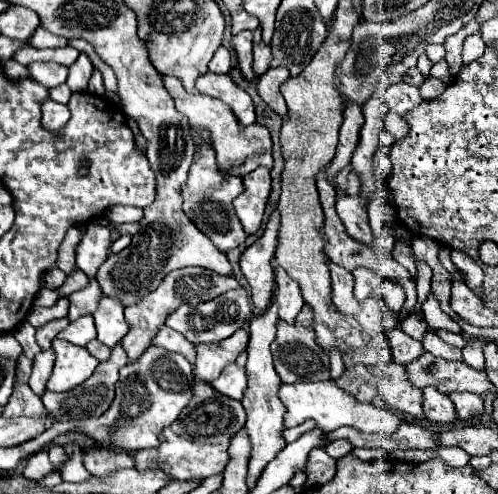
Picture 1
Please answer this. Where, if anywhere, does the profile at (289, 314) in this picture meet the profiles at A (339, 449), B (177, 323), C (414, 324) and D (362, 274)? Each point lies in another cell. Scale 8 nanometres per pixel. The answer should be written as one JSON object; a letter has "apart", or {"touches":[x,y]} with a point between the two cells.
{"A":"apart","B":"apart","C":"apart","D":"apart"}

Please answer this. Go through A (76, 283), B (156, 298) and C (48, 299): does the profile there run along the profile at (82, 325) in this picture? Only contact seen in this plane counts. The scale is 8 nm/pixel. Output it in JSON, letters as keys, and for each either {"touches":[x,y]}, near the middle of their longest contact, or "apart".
{"A":"apart","B":"apart","C":"apart"}

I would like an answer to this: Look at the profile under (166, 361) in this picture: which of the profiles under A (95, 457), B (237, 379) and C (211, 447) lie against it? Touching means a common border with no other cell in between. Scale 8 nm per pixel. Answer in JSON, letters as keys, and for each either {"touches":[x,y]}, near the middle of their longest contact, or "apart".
{"A":{"touches":[112,449]},"B":"apart","C":{"touches":[169,425]}}

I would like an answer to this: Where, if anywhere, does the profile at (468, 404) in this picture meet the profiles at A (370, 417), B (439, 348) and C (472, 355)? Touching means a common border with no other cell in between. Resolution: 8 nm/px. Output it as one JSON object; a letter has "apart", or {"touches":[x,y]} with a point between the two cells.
{"A":"apart","B":"apart","C":"apart"}

